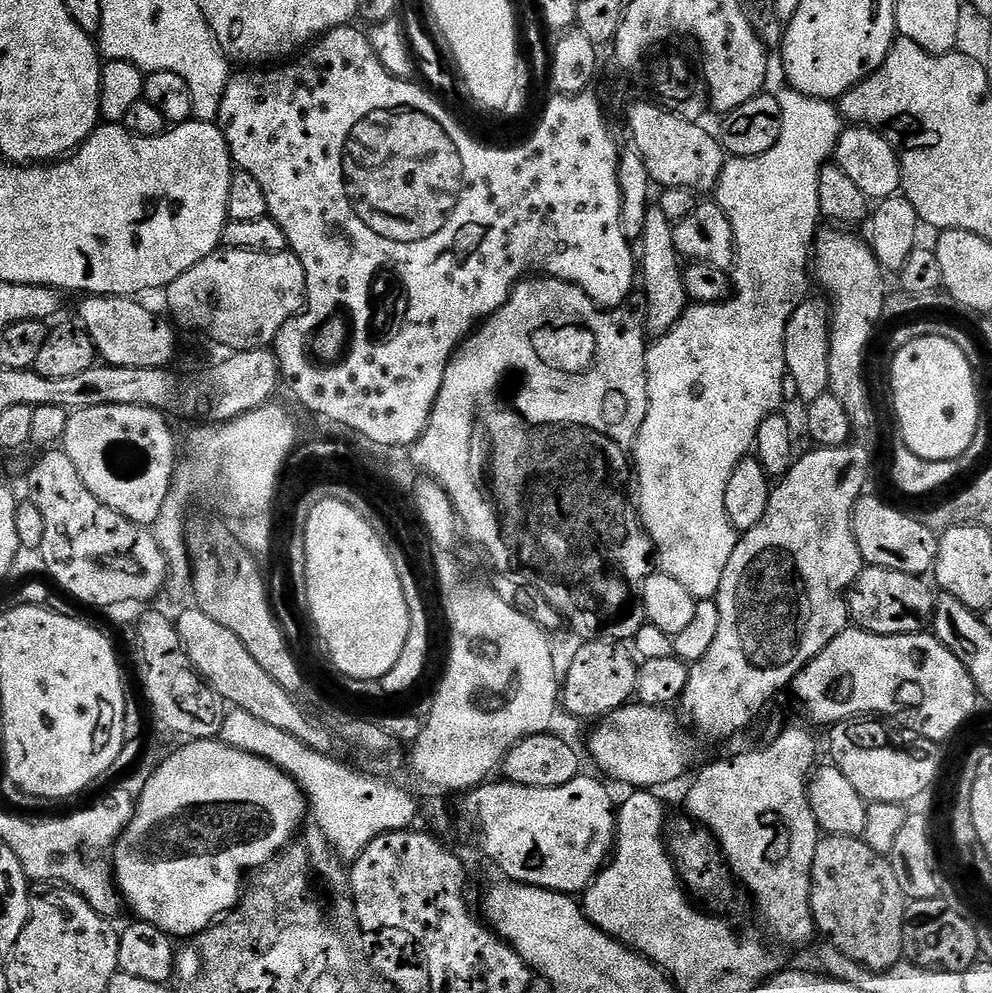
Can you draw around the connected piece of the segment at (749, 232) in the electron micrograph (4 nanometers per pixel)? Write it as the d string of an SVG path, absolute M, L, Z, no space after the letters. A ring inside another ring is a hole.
M785 87L783 91L784 93L779 93L778 96L782 106L782 134L778 138L778 142L774 146L770 146L770 150L766 150L766 154L729 159L724 165L719 183L716 184L714 203L722 209L726 218L730 218L736 239L736 262L730 272L730 284L734 291L727 300L723 300L720 304L693 303L689 306L684 311L683 318L671 330L663 333L657 339L660 340L657 344L653 343L649 347L646 358L648 413L642 422L640 433L636 435L634 441L634 447L636 447L634 480L638 485L640 522L652 542L654 556L660 559L659 571L670 574L670 578L674 578L680 585L686 586L686 590L690 590L690 594L697 601L711 600L715 597L718 586L722 582L722 574L726 570L726 562L730 562L730 554L734 554L734 546L738 539L736 527L726 514L726 484L730 482L736 467L755 449L758 426L762 426L762 422L766 418L777 415L784 404L784 377L788 375L786 346L784 345L786 326L790 322L794 310L798 310L800 303L809 295L808 280L810 284L810 261L814 256L813 244L818 235L818 229L821 227L819 224L822 224L818 178L821 168L833 159L836 143L840 141L840 136L846 127L846 121L833 101L819 100L813 96L796 92L789 87Z

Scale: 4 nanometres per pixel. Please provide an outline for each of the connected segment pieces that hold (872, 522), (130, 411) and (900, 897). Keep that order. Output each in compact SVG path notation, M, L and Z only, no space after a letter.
M861 496L852 511L852 529L865 565L918 577L931 573L936 567L940 545L937 533L924 525L923 519L916 517L915 520L914 517L883 504L876 496Z
M102 405L73 411L66 422L62 450L74 462L78 476L86 482L86 490L110 510L122 514L130 522L151 526L162 507L167 505L168 493L173 491L173 476L178 465L176 436L168 425L169 417L158 409L142 405Z
M829 835L816 845L810 879L812 882L812 918L819 929L834 947L849 956L864 968L884 972L902 960L902 926L906 897L898 878L894 878L891 859L887 855L875 852L863 839L855 836Z

